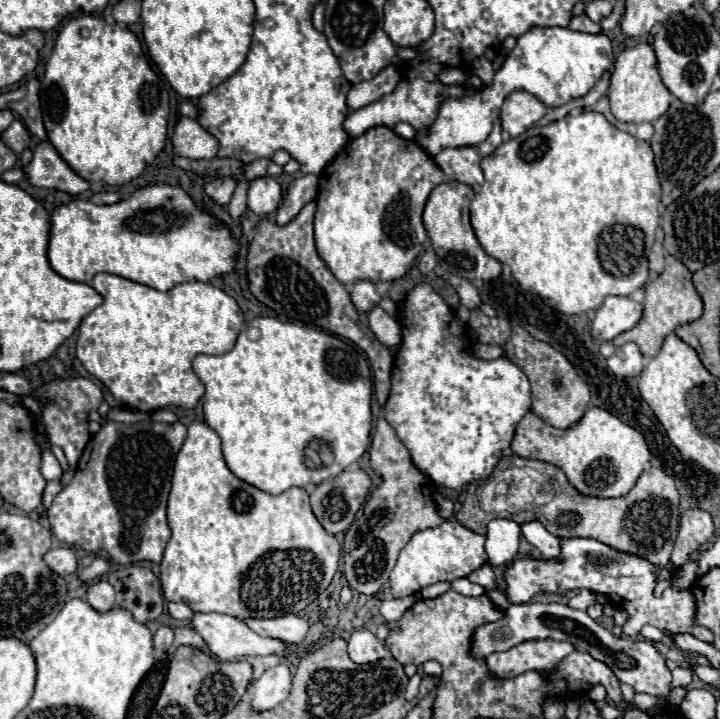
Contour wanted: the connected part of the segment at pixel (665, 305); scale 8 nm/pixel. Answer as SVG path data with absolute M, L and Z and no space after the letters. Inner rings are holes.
M670 255L666 257L664 271L656 279L646 283L644 289L646 289L646 297L644 297L644 315L642 315L642 319L630 331L624 331L618 337L614 337L612 345L620 347L628 341L634 341L640 347L642 355L654 357L660 351L662 341L664 341L666 335L674 333L674 329L680 327L680 325L696 321L702 315L702 299L700 299L700 295L696 293L696 289L692 285L692 273L680 261L676 261Z

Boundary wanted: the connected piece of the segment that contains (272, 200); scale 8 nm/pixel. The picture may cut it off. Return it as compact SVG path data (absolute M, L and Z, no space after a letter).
M258 177L248 185L248 209L264 217L278 209L282 201L282 189L272 177Z

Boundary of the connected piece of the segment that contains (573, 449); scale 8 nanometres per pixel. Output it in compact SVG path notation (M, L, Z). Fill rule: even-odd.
M590 407L584 417L566 431L548 425L528 411L516 427L510 449L518 457L540 459L560 467L572 487L576 487L582 495L602 499L626 495L650 461L650 451L642 433L600 407Z

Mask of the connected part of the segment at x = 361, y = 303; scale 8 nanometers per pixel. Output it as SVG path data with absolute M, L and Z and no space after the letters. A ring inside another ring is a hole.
M358 281L354 287L352 287L352 303L356 305L356 309L360 313L368 313L372 307L376 307L380 303L380 295L376 291L376 285L370 283L370 281Z

